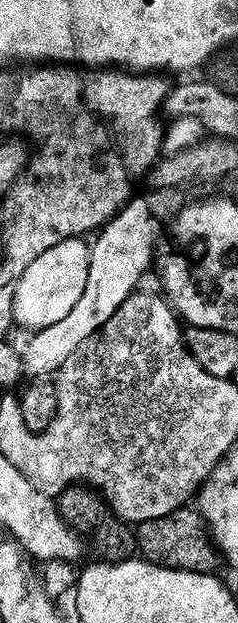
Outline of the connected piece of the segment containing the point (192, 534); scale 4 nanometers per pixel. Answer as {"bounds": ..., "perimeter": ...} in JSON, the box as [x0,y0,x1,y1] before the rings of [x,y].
{"bounds":[134,505,221,575],"perimeter":[[[184,505],[173,513],[165,513],[165,517],[153,517],[153,521],[145,521],[134,528],[138,543],[138,554],[149,563],[156,563],[169,569],[188,571],[210,575],[218,572],[221,556],[207,530],[202,515],[198,510]]]}

